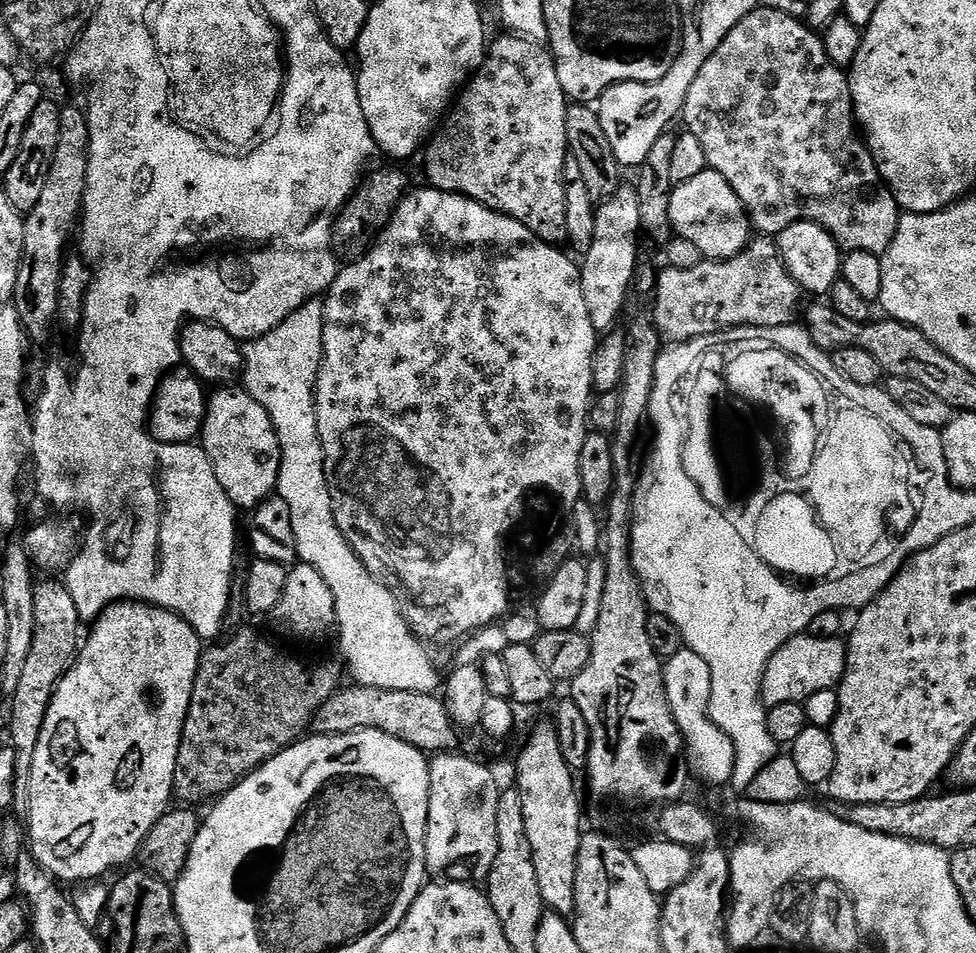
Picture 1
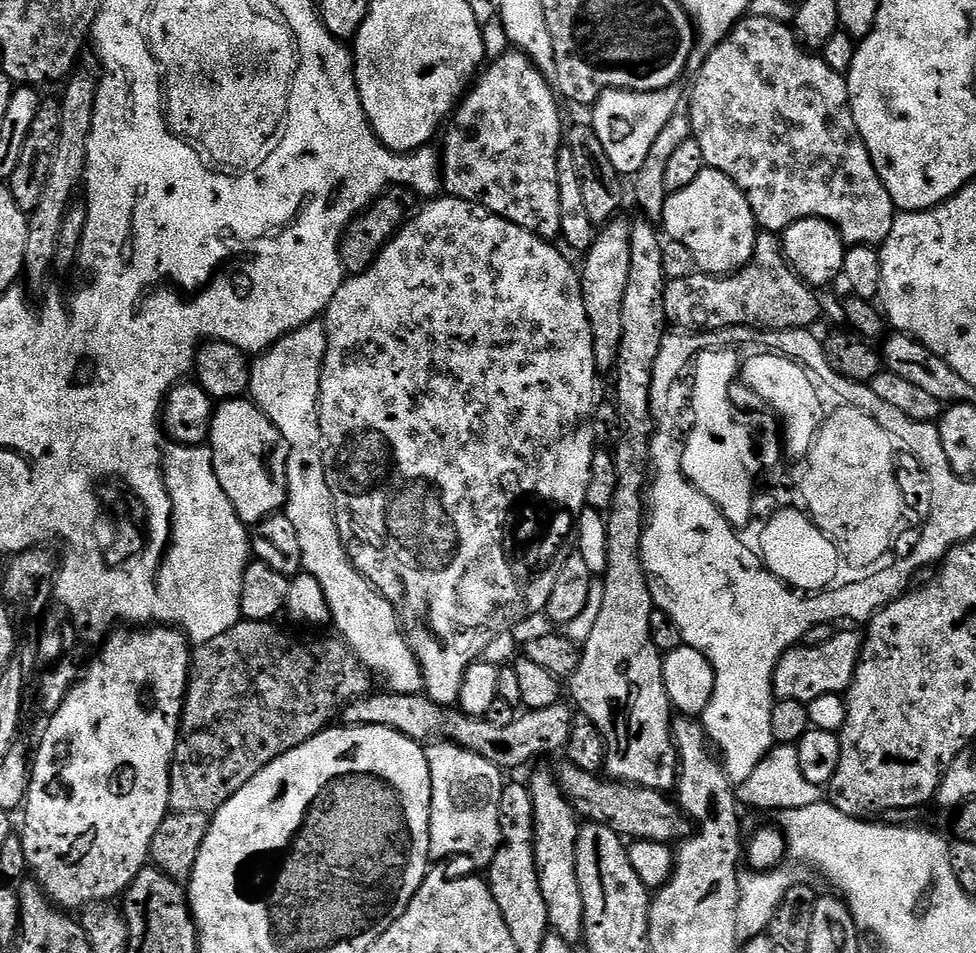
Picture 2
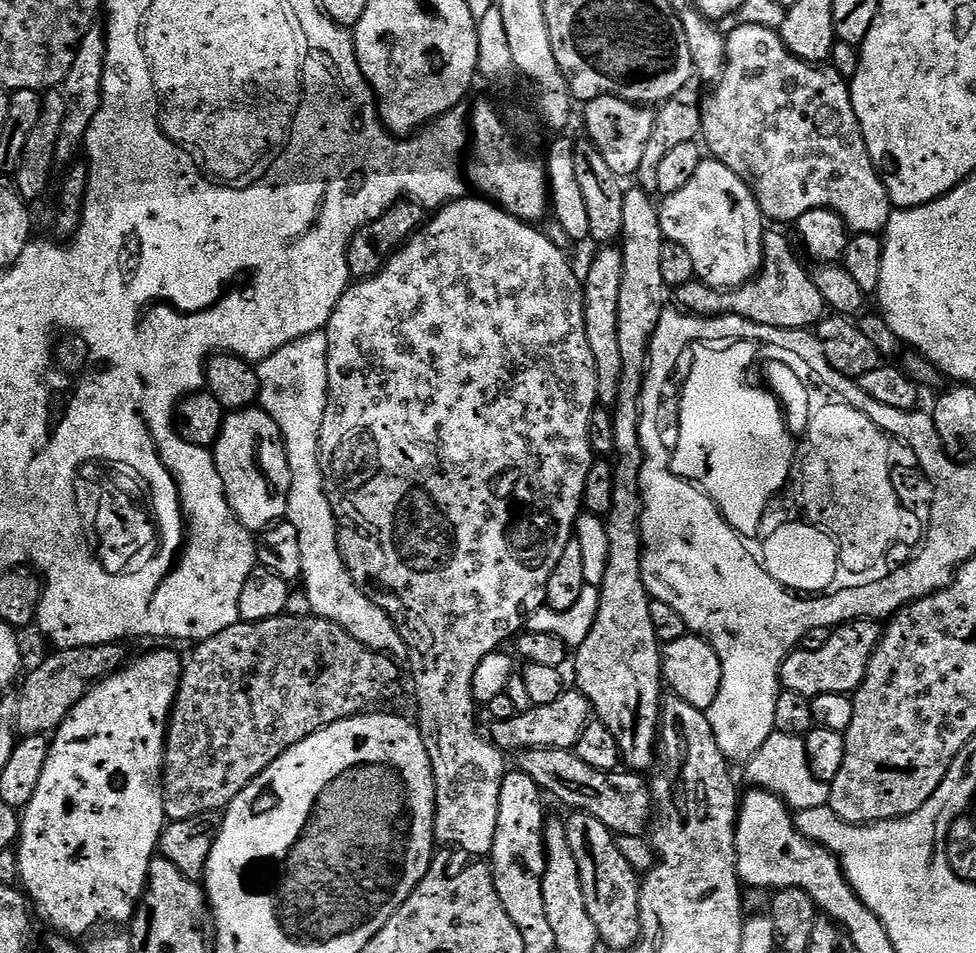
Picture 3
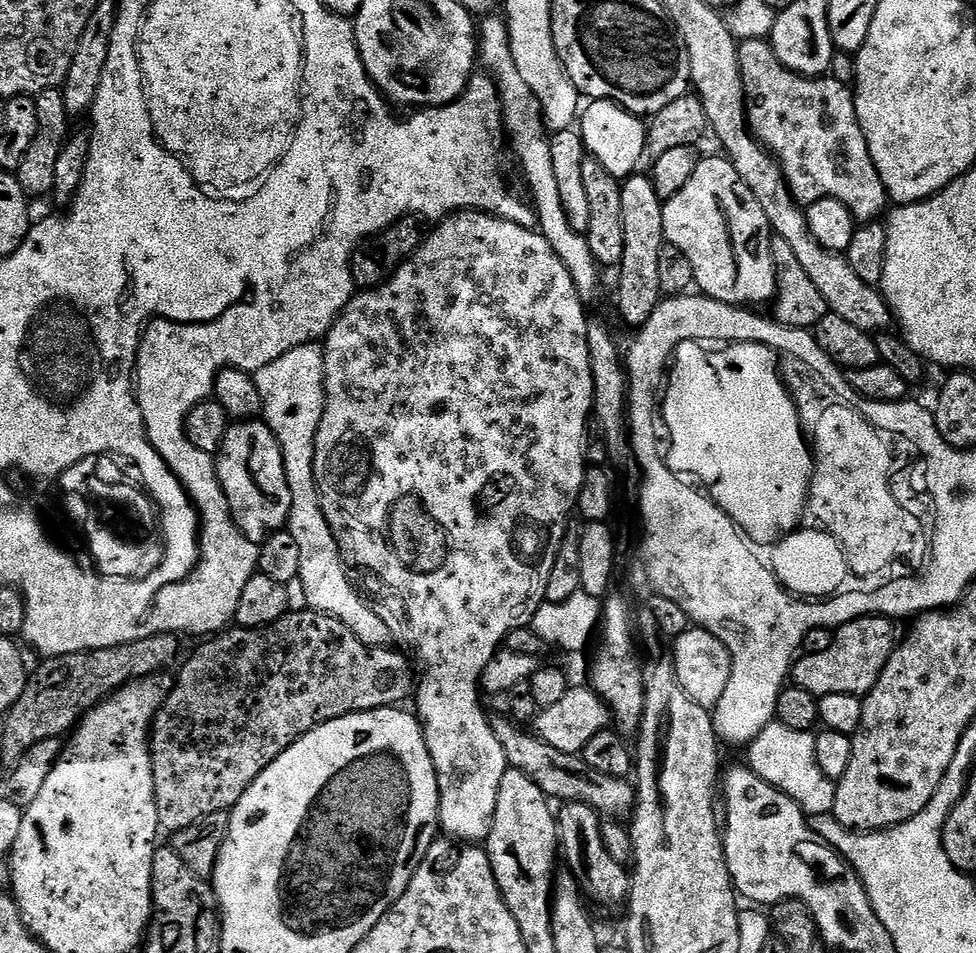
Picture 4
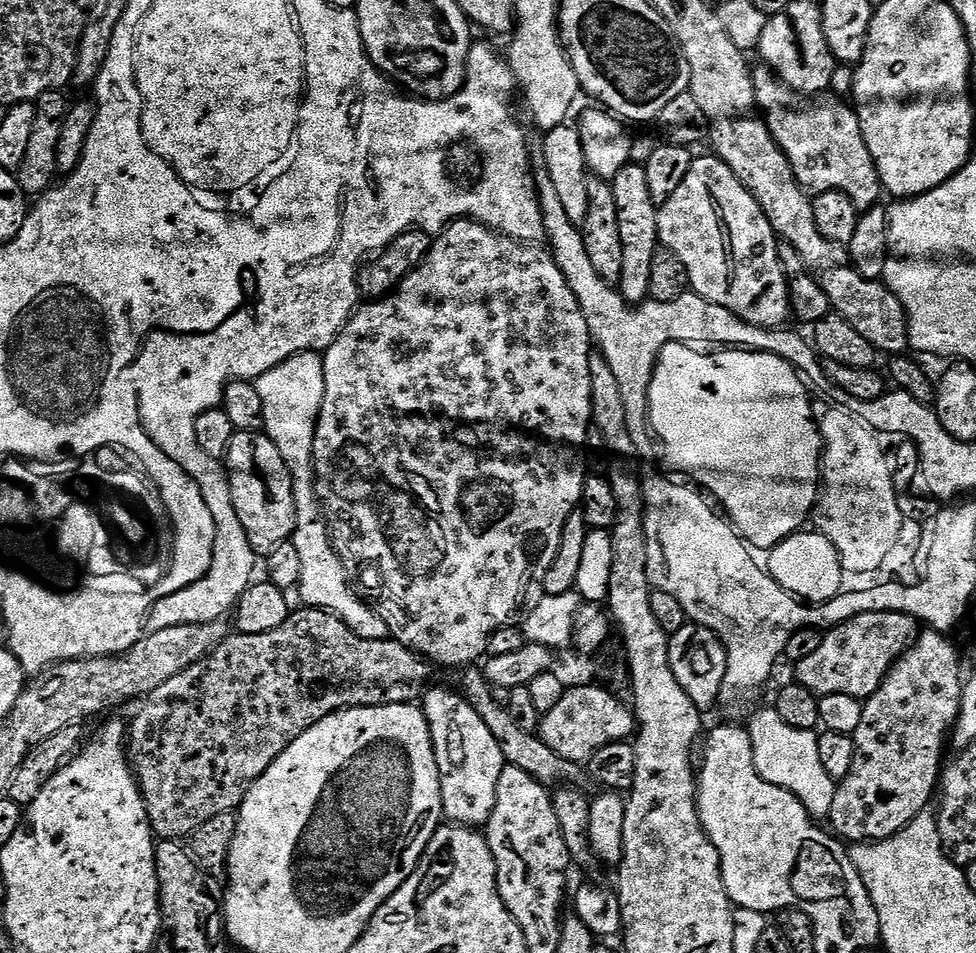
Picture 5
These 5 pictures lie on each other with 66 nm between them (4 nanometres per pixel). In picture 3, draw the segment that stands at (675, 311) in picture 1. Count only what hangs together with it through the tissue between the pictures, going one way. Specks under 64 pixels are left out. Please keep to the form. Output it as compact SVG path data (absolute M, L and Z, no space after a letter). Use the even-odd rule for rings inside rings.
M765 231L764 267L757 276L752 277L741 288L724 291L709 288L701 280L694 279L675 289L675 299L676 296L680 299L679 307L694 316L741 316L750 318L750 322L782 330L815 329L826 315L826 305L818 286L814 286L811 271L807 267L804 269L805 261L796 257L797 249L793 241L789 240L780 232Z

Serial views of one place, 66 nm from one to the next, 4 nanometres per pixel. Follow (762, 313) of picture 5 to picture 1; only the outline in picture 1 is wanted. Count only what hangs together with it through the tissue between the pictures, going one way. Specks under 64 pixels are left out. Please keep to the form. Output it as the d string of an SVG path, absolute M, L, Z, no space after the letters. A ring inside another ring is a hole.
M711 170L673 187L670 222L673 233L686 238L686 242L694 242L701 257L706 260L734 258L748 246L750 239L750 221L738 194L730 190L730 182L726 182L722 174Z

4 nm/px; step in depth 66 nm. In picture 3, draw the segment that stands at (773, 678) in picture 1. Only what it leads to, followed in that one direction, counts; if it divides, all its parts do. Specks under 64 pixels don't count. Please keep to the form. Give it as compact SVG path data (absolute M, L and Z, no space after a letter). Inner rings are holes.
M854 620L833 631L822 650L797 650L785 658L780 667L783 691L813 698L822 694L852 694L866 678L870 658L878 646L882 628L874 620Z

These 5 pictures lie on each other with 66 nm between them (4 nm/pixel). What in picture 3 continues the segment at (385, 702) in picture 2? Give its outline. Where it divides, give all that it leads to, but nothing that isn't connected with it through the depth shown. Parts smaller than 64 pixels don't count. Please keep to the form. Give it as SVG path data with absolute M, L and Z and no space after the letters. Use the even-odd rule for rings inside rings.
M565 690L557 700L550 702L550 706L538 706L534 704L532 708L525 712L517 712L516 716L509 720L492 720L489 723L489 728L486 728L486 736L491 743L495 744L505 754L523 752L526 748L572 750L575 749L578 738L582 736L582 730L586 730L592 715L593 710L590 702L579 690Z

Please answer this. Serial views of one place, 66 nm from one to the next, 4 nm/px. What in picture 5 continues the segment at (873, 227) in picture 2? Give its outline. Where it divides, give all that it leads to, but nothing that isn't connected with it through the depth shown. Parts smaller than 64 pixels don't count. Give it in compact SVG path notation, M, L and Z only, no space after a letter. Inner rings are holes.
M767 66L752 72L757 109L768 121L768 129L786 154L794 176L809 196L841 192L863 214L881 203L882 189L874 158L866 150L855 107L840 98L812 98L788 88Z

